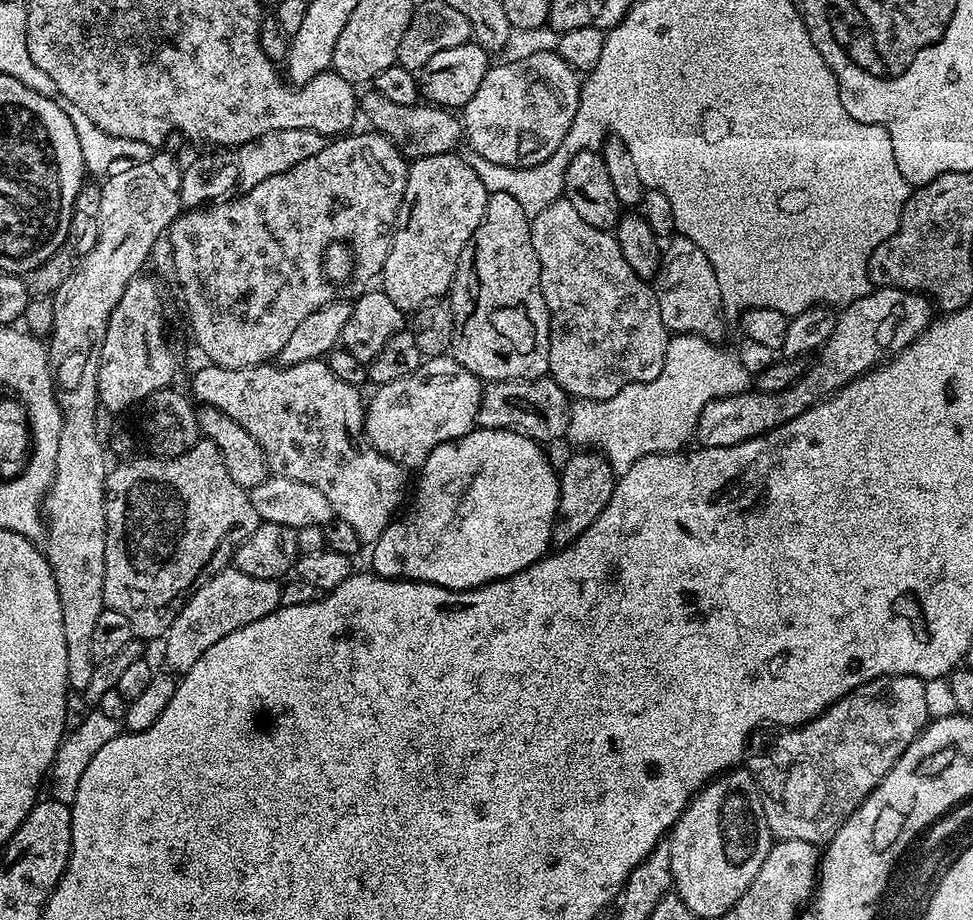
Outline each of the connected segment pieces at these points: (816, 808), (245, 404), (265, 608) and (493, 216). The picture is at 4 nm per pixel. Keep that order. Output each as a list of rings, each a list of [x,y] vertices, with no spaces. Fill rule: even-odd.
[[[877,676],[875,680],[868,684],[859,684],[852,692],[845,692],[844,697],[833,702],[829,708],[820,716],[814,716],[807,724],[792,726],[784,732],[772,744],[768,756],[760,760],[764,767],[764,777],[759,777],[760,797],[762,798],[762,810],[766,814],[766,822],[776,840],[797,840],[798,842],[810,842],[817,846],[827,845],[833,834],[839,830],[848,820],[848,816],[854,814],[858,805],[871,794],[875,788],[886,778],[886,774],[898,762],[898,758],[914,742],[914,738],[930,722],[930,717],[926,708],[925,681],[918,676]]]
[[[327,359],[311,360],[310,362],[298,362],[294,366],[277,366],[275,363],[255,364],[249,368],[223,368],[211,362],[203,365],[192,376],[192,392],[201,405],[217,408],[222,410],[222,414],[226,414],[230,418],[234,418],[234,422],[238,422],[238,426],[242,426],[246,430],[246,434],[250,434],[250,438],[254,438],[254,442],[258,442],[258,446],[262,446],[264,456],[268,459],[268,467],[277,476],[285,476],[286,478],[294,478],[298,482],[306,482],[306,486],[314,486],[314,490],[322,490],[322,494],[326,498],[326,502],[330,502],[332,507],[332,515],[335,519],[346,522],[354,529],[354,534],[358,534],[361,545],[371,546],[376,543],[376,539],[382,534],[382,530],[386,530],[386,526],[391,524],[394,517],[401,511],[400,503],[404,500],[404,476],[405,469],[396,464],[390,458],[386,458],[378,451],[370,441],[368,435],[364,433],[364,410],[365,401],[360,400],[357,385],[342,382],[342,378],[338,378],[338,374],[334,374],[334,370],[330,370]]]
[[[235,566],[227,567],[214,573],[204,585],[201,583],[179,605],[180,613],[171,617],[162,645],[164,660],[169,664],[165,665],[173,673],[188,672],[190,666],[194,666],[194,662],[198,662],[198,658],[218,642],[218,638],[226,638],[226,634],[234,634],[234,630],[242,630],[242,626],[250,626],[250,622],[258,622],[258,618],[266,618],[266,614],[280,607],[280,580],[250,578],[250,574],[242,574],[242,570]]]
[[[510,194],[489,195],[478,230],[474,230],[472,241],[462,250],[450,292],[454,318],[450,354],[470,374],[482,382],[536,380],[549,375],[548,307],[540,285],[540,263],[538,254],[534,254],[532,225]]]

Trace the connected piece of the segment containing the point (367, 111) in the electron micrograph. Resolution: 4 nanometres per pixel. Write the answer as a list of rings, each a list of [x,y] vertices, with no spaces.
[[[369,90],[369,92],[365,94],[365,96],[363,93],[363,95],[359,97],[358,108],[359,108],[359,111],[362,113],[363,119],[365,116],[365,118],[368,119],[370,123],[372,123],[369,125],[371,125],[371,127],[375,129],[375,131],[379,132],[381,136],[385,136],[386,139],[388,139],[388,141],[390,141],[391,144],[395,146],[396,149],[400,151],[400,153],[403,154],[405,160],[409,162],[414,161],[414,160],[421,160],[422,158],[430,158],[434,154],[446,154],[447,152],[456,152],[458,148],[458,146],[456,146],[456,143],[458,142],[461,143],[461,140],[462,140],[461,121],[457,119],[457,117],[455,120],[455,118],[452,117],[455,115],[453,115],[453,113],[449,111],[449,109],[447,108],[437,108],[435,106],[429,106],[427,103],[424,103],[424,102],[417,102],[416,105],[414,106],[398,106],[398,102],[390,102],[390,98],[386,98],[385,96],[383,96],[383,94],[375,90]]]

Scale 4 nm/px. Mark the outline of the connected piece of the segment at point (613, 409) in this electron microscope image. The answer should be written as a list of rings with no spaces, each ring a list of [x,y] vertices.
[[[676,334],[669,339],[666,346],[666,362],[662,362],[662,374],[650,382],[638,382],[630,386],[622,386],[614,398],[605,400],[577,400],[571,401],[567,438],[573,445],[581,449],[595,449],[601,456],[608,459],[608,465],[613,472],[619,474],[630,470],[638,458],[646,458],[650,454],[663,452],[678,452],[687,449],[693,443],[698,418],[702,410],[710,402],[718,398],[733,396],[739,392],[747,392],[750,388],[750,374],[742,365],[740,359],[731,351],[720,348],[719,343],[706,340],[702,336]]]

